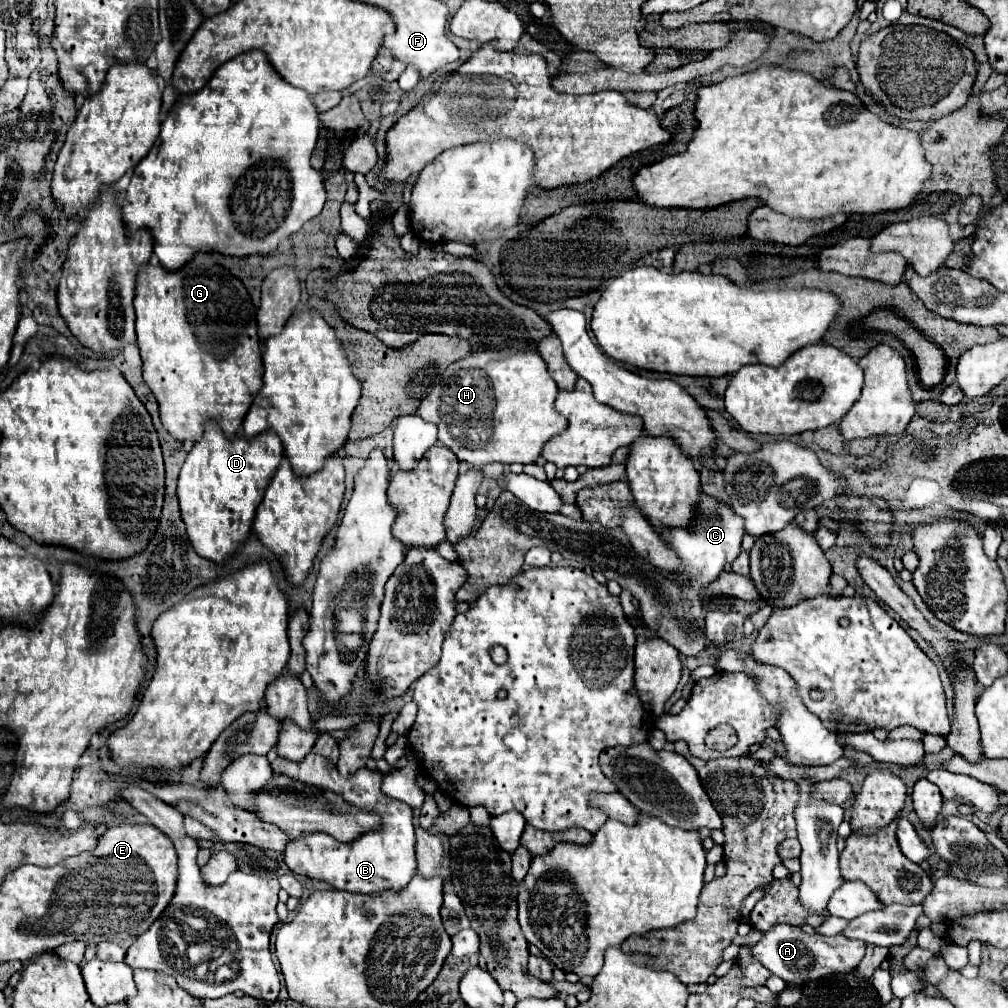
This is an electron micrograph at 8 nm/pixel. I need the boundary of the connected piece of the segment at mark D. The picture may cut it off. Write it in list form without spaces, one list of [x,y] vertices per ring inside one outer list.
[[[215,420],[205,422],[205,432],[189,450],[177,484],[181,516],[197,554],[213,562],[223,562],[241,546],[249,534],[263,488],[277,470],[281,456],[283,444],[273,430],[265,430],[253,438],[227,438]]]

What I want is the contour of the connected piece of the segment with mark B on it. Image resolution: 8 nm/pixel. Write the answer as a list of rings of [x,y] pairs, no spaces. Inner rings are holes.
[[[309,752],[301,764],[293,764],[291,760],[281,760],[281,756],[271,762],[273,772],[285,774],[301,784],[309,784],[321,790],[331,790],[337,792],[347,804],[369,810],[375,816],[379,816],[381,826],[377,830],[365,832],[357,836],[353,842],[339,842],[333,840],[333,836],[325,832],[313,832],[299,836],[295,840],[289,840],[289,848],[283,852],[285,864],[303,876],[323,880],[331,884],[337,890],[347,890],[347,892],[381,892],[385,888],[391,890],[401,890],[403,886],[409,884],[413,874],[417,872],[415,864],[415,834],[413,834],[413,808],[405,802],[393,800],[381,792],[383,784],[383,772],[379,770],[367,770],[359,768],[355,774],[343,778],[337,772],[335,764],[329,764],[325,756],[317,756],[315,752]]]

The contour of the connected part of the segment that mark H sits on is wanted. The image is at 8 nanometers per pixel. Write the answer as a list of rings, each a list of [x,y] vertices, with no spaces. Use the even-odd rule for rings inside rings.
[[[481,350],[473,352],[457,364],[451,364],[441,382],[433,386],[429,396],[421,402],[417,414],[439,426],[439,442],[445,444],[449,450],[457,454],[459,460],[465,460],[473,466],[485,466],[489,462],[521,462],[531,464],[535,462],[543,446],[551,440],[551,436],[559,436],[569,424],[567,420],[555,410],[555,396],[557,384],[547,372],[543,358],[537,352],[519,352],[519,350]]]

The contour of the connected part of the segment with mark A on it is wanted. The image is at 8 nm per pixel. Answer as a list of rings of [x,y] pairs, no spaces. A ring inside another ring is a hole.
[[[775,924],[771,930],[763,934],[763,938],[757,944],[751,944],[747,948],[751,956],[759,960],[771,974],[793,984],[803,984],[829,974],[851,972],[853,968],[857,968],[859,960],[865,954],[865,944],[861,944],[861,940],[849,940],[845,934],[809,936],[799,926],[789,924]]]

